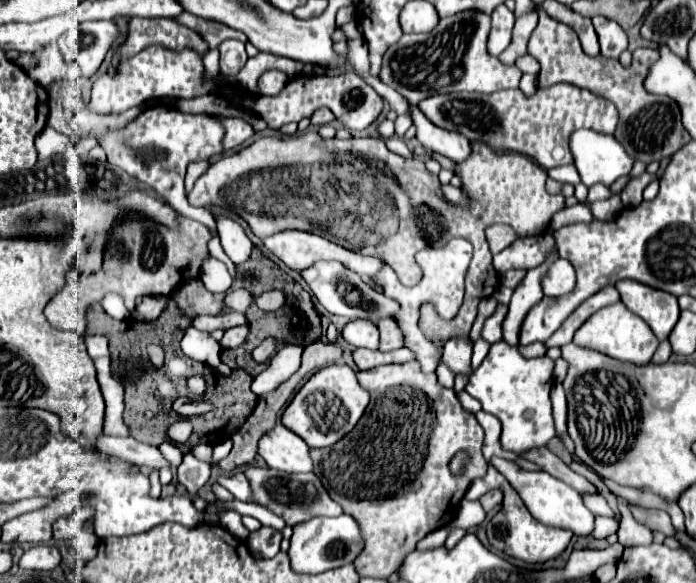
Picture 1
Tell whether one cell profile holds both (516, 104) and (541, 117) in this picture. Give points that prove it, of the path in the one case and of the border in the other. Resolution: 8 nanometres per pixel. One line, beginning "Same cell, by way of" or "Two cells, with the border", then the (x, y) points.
Same cell, by way of (526, 115)

